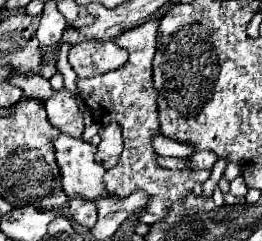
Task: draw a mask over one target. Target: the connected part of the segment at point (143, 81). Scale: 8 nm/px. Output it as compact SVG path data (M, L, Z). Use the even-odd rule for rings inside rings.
M159 18L149 20L145 24L139 24L135 28L129 28L127 32L121 32L117 36L117 44L129 52L129 60L123 68L107 72L104 75L77 80L79 86L79 96L85 102L85 106L91 110L91 116L99 124L107 122L117 122L121 124L123 130L123 140L125 148L119 158L119 164L113 166L111 170L105 172L105 188L109 194L115 196L127 196L133 190L145 190L151 196L151 202L147 204L147 212L141 216L141 222L155 224L161 218L169 214L169 208L173 202L187 198L193 190L193 180L195 176L185 174L185 176L171 176L173 170L159 168L155 164L155 152L151 146L151 138L159 132L159 120L157 120L157 104L155 104L155 88L151 80L151 60L155 54L155 36L159 28Z

